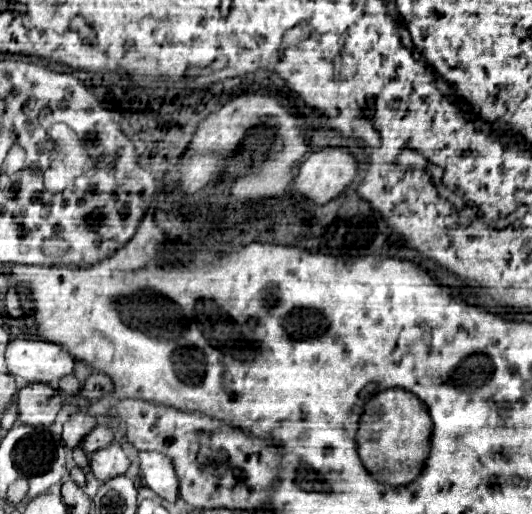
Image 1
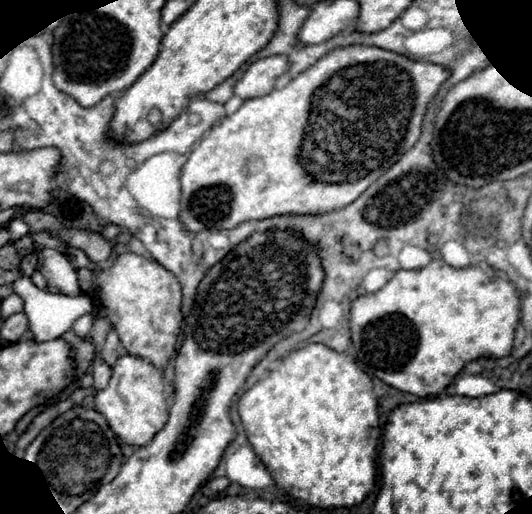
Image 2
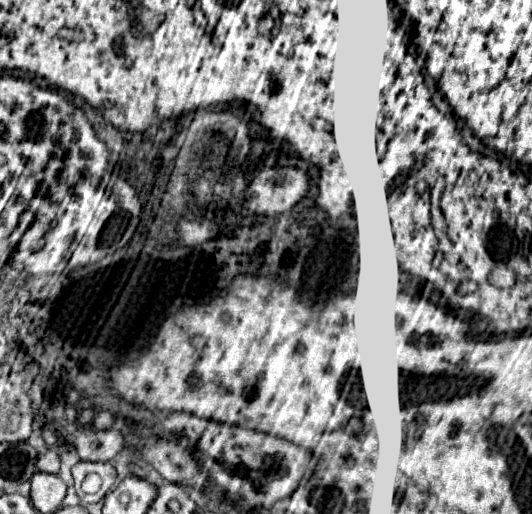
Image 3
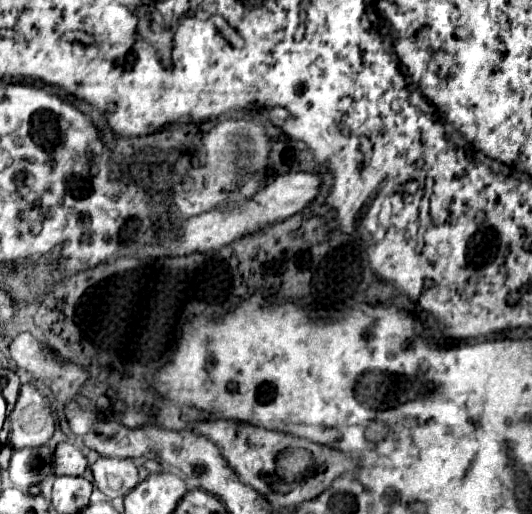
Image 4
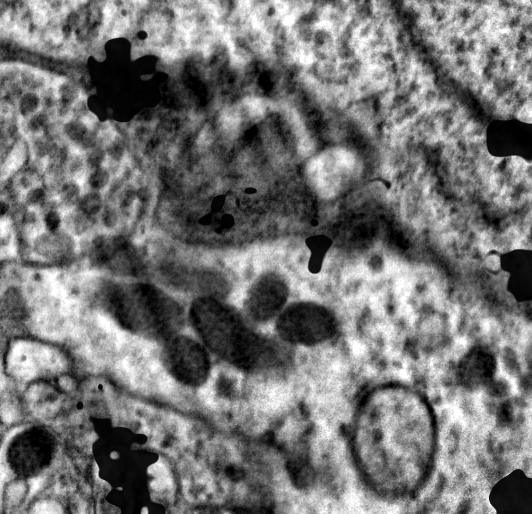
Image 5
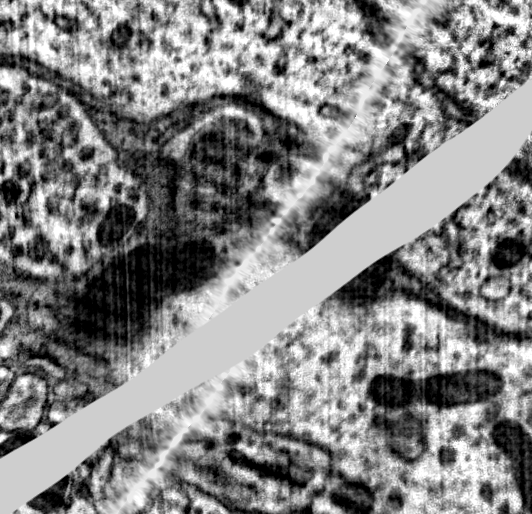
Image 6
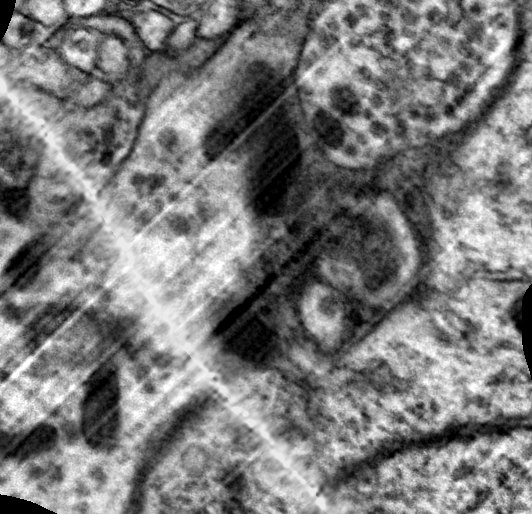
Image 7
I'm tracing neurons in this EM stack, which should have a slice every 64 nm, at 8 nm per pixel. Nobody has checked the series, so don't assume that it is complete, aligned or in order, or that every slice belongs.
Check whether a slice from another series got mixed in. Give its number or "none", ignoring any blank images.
2

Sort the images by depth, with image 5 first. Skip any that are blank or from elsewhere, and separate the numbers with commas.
5, 1, 7, 6, 3, 4

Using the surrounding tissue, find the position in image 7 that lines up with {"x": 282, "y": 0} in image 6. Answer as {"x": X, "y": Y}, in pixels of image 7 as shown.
{"x": 496, "y": 349}

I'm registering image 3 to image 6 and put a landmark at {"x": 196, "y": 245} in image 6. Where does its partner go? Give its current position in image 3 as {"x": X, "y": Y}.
{"x": 196, "y": 252}

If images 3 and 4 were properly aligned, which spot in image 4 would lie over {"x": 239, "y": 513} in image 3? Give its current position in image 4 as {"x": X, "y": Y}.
{"x": 259, "y": 513}

